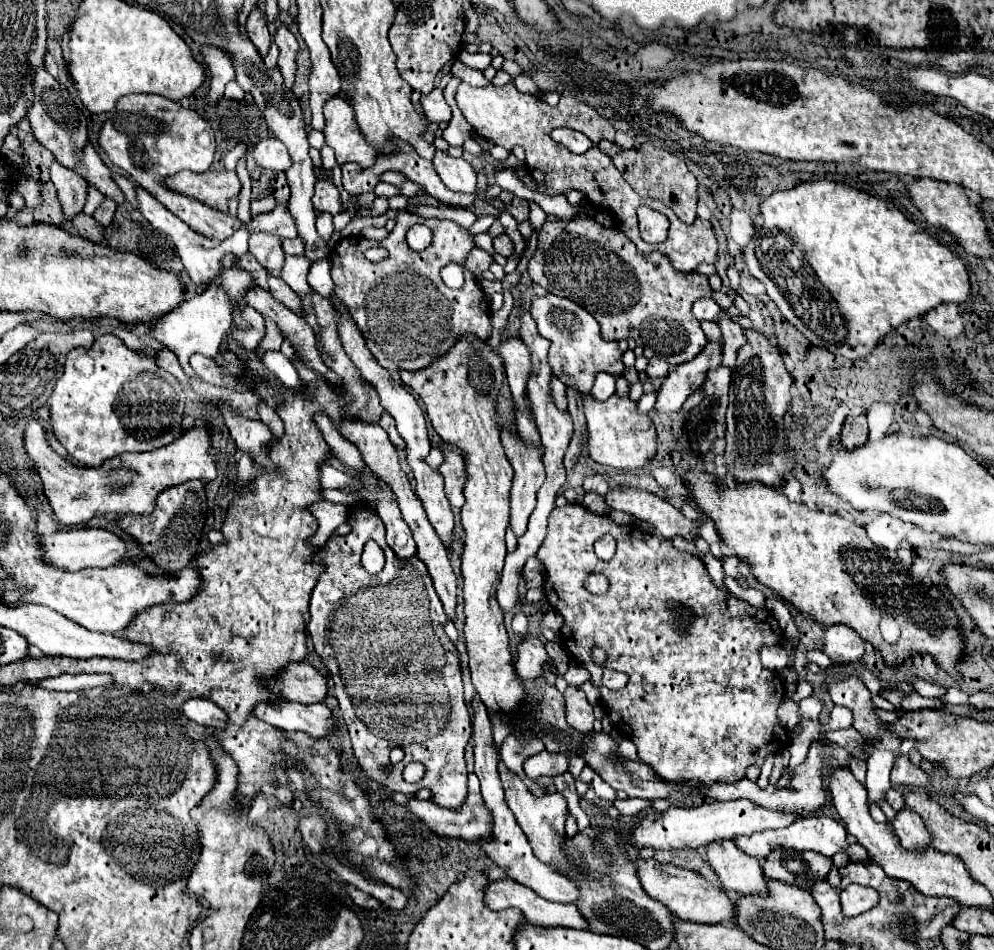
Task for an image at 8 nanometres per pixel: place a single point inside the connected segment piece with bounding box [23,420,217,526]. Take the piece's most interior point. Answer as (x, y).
(128, 484)

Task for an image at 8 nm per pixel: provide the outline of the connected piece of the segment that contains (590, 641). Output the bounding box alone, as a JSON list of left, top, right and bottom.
[537,504,789,788]

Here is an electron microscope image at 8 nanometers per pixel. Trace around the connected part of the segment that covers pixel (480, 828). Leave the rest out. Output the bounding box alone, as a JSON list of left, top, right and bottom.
[407,774,491,840]

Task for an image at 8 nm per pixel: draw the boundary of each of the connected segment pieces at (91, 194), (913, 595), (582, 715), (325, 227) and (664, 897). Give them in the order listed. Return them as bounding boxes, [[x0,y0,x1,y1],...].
[[83,185,104,215],[685,468,963,678],[565,686,593,733],[317,212,333,242],[637,858,735,924]]

